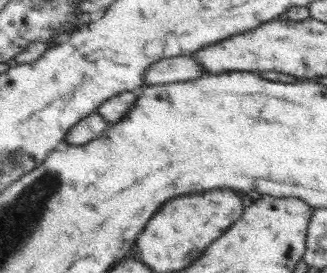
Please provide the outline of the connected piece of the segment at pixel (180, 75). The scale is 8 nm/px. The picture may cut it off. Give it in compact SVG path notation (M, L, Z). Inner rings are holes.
M194 56L164 58L148 69L144 79L145 86L191 81L199 79L205 72L205 68L195 60Z

